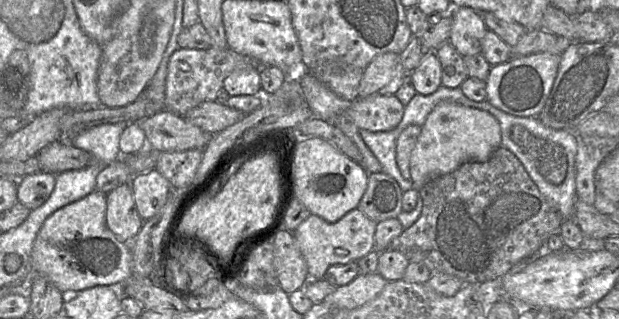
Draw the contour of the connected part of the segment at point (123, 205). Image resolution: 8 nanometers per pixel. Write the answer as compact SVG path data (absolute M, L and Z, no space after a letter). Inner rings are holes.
M123 184L106 194L105 224L122 242L134 239L143 225L130 184Z

